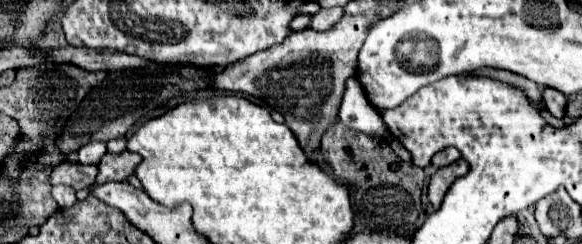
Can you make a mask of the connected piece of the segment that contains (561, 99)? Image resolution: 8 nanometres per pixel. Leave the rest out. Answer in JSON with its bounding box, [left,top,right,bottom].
[542,88,566,118]

